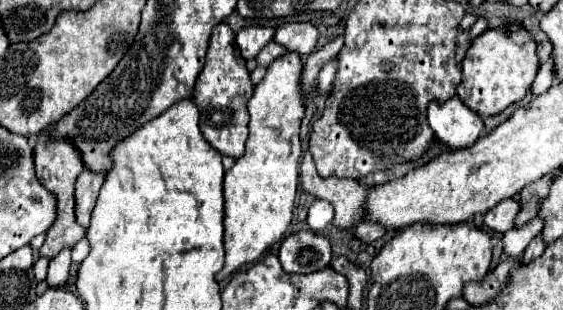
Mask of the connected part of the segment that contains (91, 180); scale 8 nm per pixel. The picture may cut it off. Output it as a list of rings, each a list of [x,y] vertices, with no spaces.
[[[87,169],[77,177],[77,183],[75,183],[75,215],[77,215],[77,223],[83,227],[89,227],[89,217],[91,217],[91,211],[95,207],[97,193],[99,193],[103,181],[105,181],[103,173],[91,173]]]

